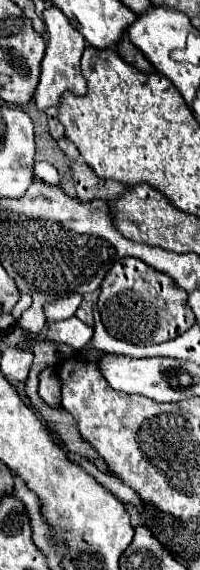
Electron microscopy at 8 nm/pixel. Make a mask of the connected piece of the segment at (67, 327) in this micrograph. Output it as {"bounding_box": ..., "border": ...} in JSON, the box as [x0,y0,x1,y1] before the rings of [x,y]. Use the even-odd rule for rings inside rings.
{"bounding_box":[35,317,93,349],"border":[[[69,317],[65,321],[57,321],[57,323],[47,323],[43,327],[41,333],[35,335],[35,341],[39,339],[51,339],[53,343],[65,343],[73,349],[83,349],[93,337],[93,327],[85,325],[81,319],[77,317]]]}

